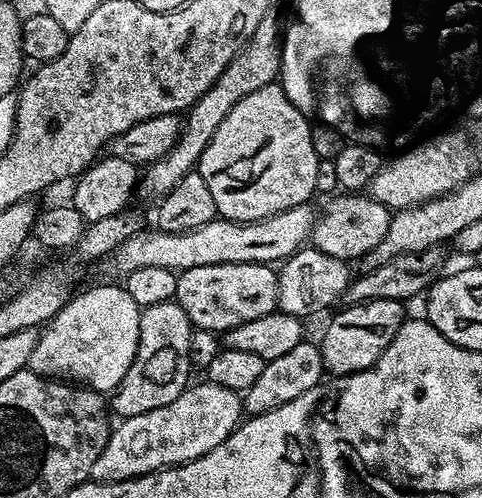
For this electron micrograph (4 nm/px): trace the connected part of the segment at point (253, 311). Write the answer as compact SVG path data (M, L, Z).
M263 262L206 264L202 268L182 270L176 280L174 301L195 329L223 332L277 310L278 274L271 265Z

